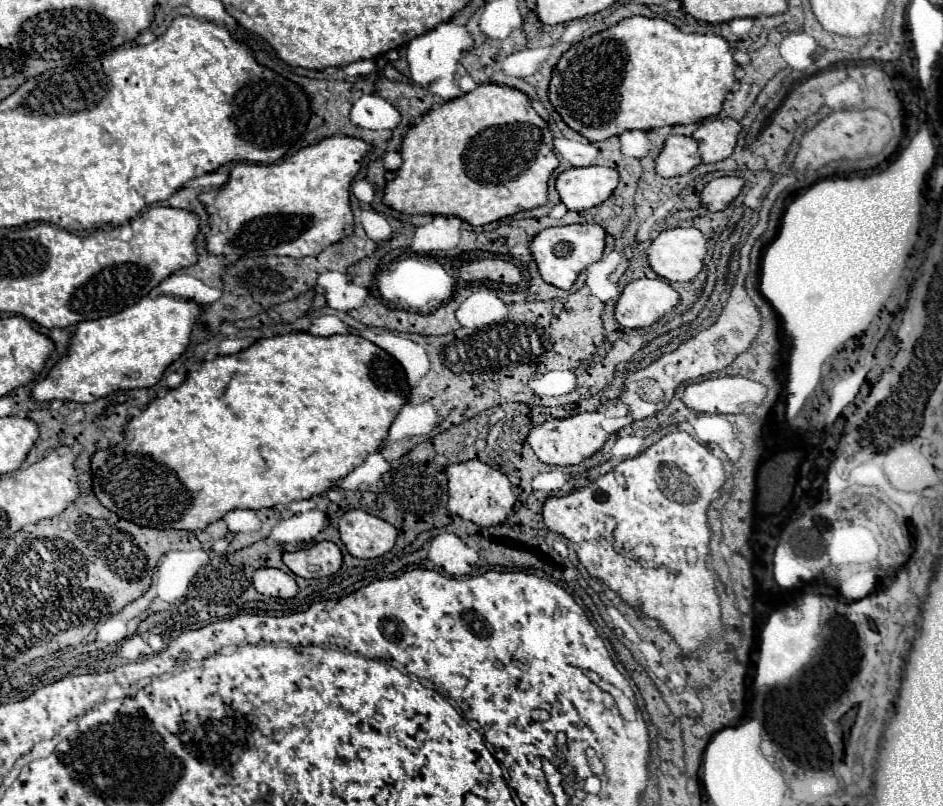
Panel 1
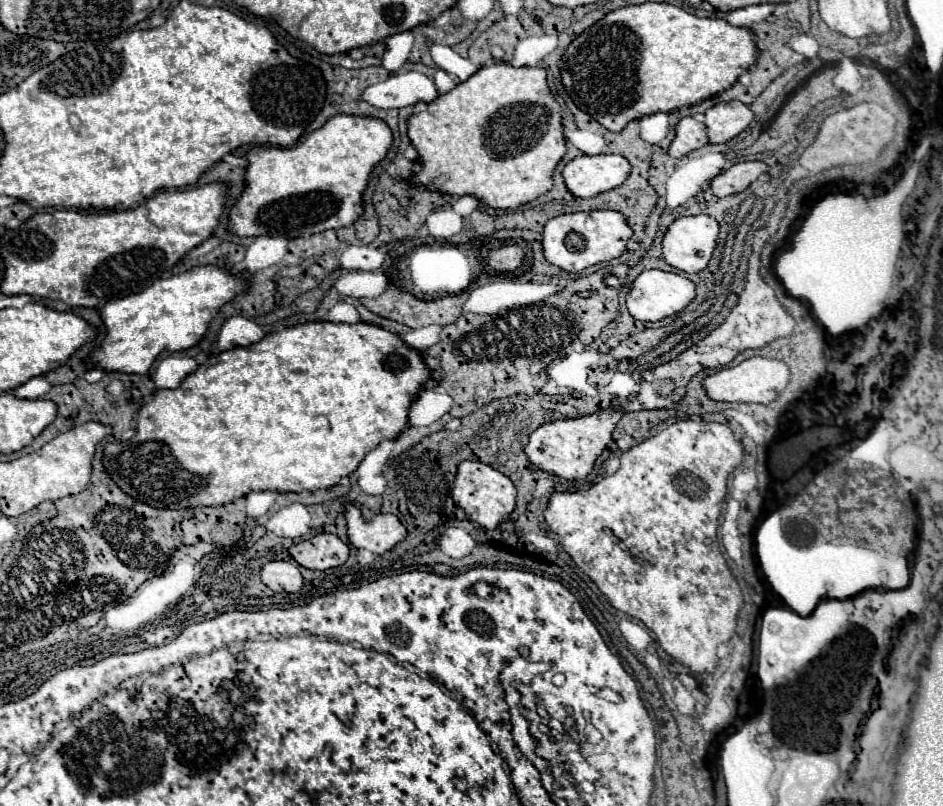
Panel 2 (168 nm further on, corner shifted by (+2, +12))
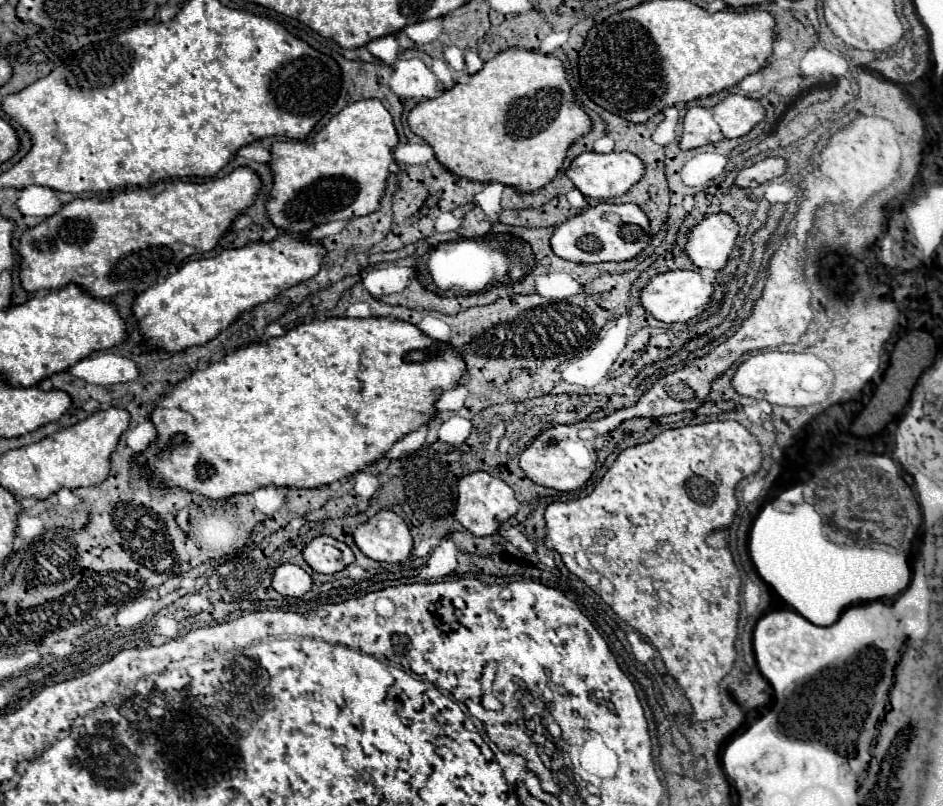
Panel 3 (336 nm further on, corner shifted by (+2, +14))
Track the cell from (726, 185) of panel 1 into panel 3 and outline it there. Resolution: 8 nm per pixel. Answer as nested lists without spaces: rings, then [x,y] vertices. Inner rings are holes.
[[[765,158],[755,162],[749,168],[743,168],[737,178],[735,178],[735,186],[739,188],[753,188],[759,186],[767,180],[773,180],[777,176],[781,176],[787,168],[787,162],[783,158]]]

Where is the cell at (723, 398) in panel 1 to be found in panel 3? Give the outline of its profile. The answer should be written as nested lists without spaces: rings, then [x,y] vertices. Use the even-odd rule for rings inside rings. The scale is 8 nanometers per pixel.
[[[759,352],[749,356],[735,372],[733,390],[741,396],[767,400],[779,406],[809,406],[825,400],[829,394],[829,384],[833,386],[833,376],[827,370],[827,364],[813,354],[795,354],[795,352]]]

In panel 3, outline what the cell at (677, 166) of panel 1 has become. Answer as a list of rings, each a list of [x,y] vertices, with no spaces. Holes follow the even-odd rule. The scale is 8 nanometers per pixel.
[[[701,106],[689,108],[683,118],[683,136],[681,136],[679,148],[691,150],[719,140],[723,140],[723,134],[711,116],[711,110]]]

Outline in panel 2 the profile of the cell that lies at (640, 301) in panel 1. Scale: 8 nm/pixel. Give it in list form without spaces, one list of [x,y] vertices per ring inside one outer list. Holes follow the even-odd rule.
[[[643,270],[627,294],[627,308],[629,308],[629,314],[637,320],[659,322],[667,316],[679,314],[697,296],[695,290],[697,290],[695,282],[685,278],[683,274],[663,272],[663,270]]]

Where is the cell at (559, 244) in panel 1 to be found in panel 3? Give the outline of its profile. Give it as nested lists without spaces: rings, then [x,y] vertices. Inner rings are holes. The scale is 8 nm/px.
[[[599,202],[593,208],[579,212],[561,226],[555,228],[551,236],[553,252],[575,264],[595,264],[595,262],[623,262],[635,258],[649,242],[649,220],[637,204],[609,204]]]

